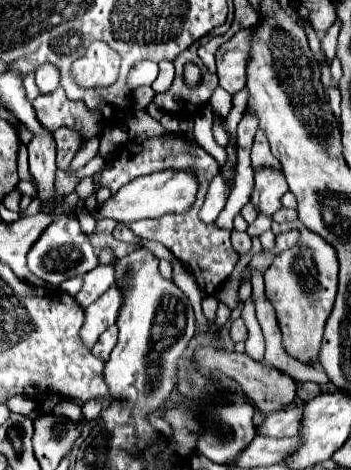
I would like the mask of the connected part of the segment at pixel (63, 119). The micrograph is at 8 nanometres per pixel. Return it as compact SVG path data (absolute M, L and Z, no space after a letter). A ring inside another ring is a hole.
M62 88L38 96L32 101L32 106L42 127L51 133L59 127L72 128L80 132L82 138L102 132L102 114L98 110L88 110L82 100L68 100Z

